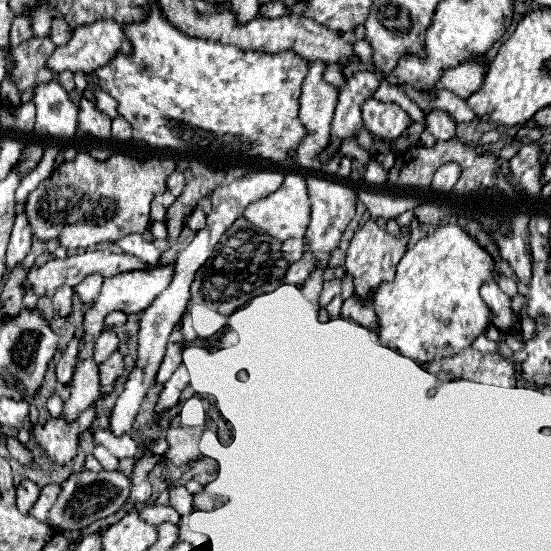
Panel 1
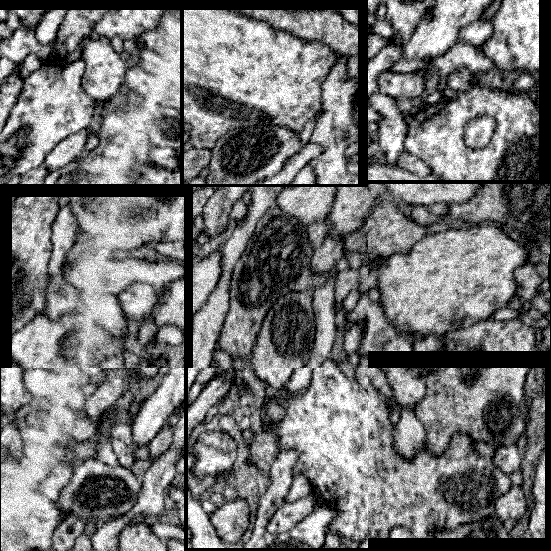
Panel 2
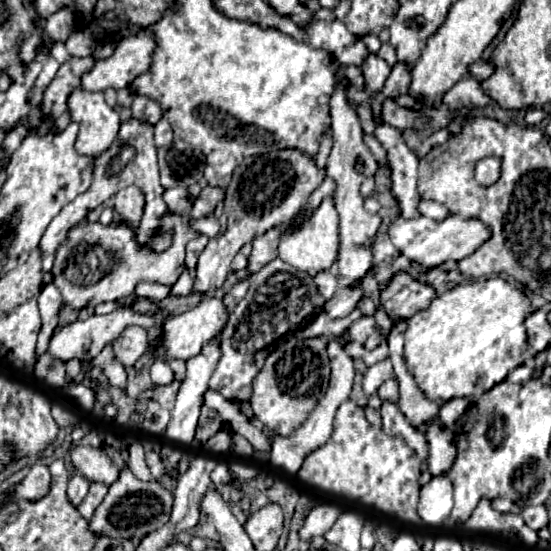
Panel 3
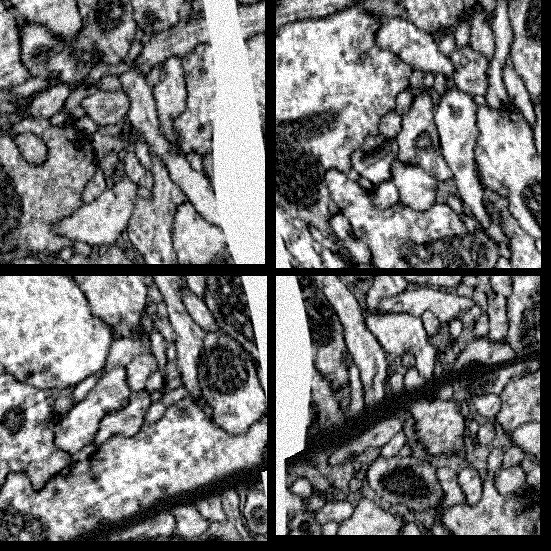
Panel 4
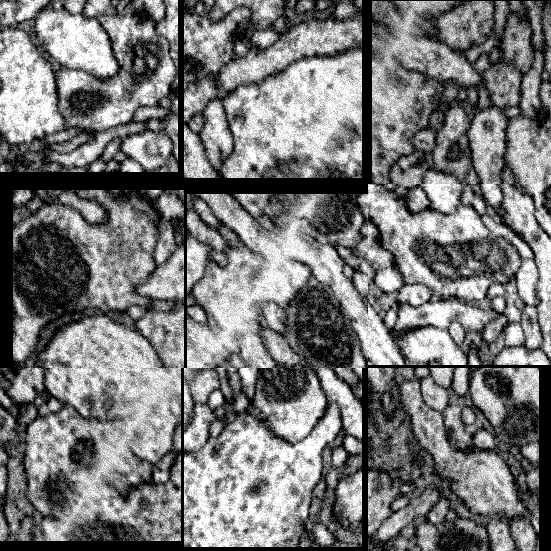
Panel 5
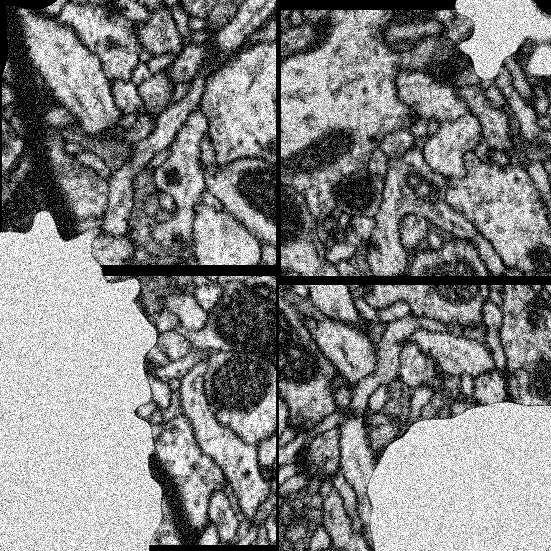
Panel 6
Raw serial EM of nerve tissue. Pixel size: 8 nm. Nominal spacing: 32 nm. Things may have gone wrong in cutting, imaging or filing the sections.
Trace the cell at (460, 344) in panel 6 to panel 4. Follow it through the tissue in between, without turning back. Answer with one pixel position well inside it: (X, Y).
(415, 302)

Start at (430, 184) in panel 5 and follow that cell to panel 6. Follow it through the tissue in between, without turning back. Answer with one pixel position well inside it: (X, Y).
(415, 228)

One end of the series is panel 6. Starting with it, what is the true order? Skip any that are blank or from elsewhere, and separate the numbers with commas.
6, 3, 2, 1, 4, 5

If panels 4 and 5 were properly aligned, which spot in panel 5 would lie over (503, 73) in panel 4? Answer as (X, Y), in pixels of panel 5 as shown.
(539, 85)

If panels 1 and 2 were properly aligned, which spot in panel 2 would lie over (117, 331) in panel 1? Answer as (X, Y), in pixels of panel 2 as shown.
(170, 347)

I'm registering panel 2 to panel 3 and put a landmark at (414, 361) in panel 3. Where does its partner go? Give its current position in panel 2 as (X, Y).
(385, 299)

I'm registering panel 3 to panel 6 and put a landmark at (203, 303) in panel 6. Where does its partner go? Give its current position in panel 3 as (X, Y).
(333, 290)

